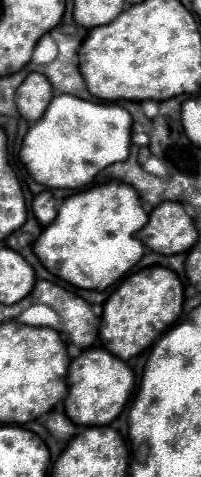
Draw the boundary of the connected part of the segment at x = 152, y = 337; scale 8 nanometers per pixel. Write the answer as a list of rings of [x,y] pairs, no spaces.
[[[149,266],[124,279],[103,306],[99,326],[101,345],[91,348],[105,348],[129,366],[131,357],[147,350],[179,318],[183,306],[183,284],[173,270],[163,266]]]

